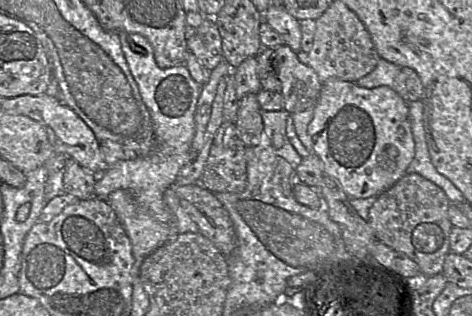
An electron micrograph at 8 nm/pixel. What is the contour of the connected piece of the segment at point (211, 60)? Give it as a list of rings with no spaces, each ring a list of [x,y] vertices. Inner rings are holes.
[[[213,18],[204,19],[197,32],[187,40],[187,48],[209,70],[224,61],[221,36]]]

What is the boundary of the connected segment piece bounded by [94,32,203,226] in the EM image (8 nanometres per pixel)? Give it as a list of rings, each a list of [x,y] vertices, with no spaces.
[[[127,32],[115,33],[154,123],[159,143],[149,155],[119,161],[97,175],[95,194],[97,198],[107,199],[115,190],[129,190],[156,220],[172,226],[173,214],[164,201],[164,192],[175,182],[181,169],[193,160],[191,146],[195,135],[195,114],[203,85],[191,77],[185,64],[164,69],[158,67],[152,46],[143,36]]]

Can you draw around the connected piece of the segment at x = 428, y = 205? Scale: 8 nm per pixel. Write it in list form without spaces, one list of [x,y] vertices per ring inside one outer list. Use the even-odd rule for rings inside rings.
[[[407,173],[377,196],[369,210],[367,222],[377,240],[407,255],[418,265],[423,275],[432,276],[442,273],[445,257],[450,252],[449,233],[453,227],[448,217],[450,205],[450,200],[439,186],[417,173]]]

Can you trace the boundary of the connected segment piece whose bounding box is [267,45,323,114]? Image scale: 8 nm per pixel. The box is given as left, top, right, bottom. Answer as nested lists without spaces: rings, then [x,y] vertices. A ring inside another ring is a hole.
[[[287,45],[267,49],[273,52],[273,66],[282,85],[284,110],[293,114],[314,108],[323,83],[317,73],[302,63]]]

